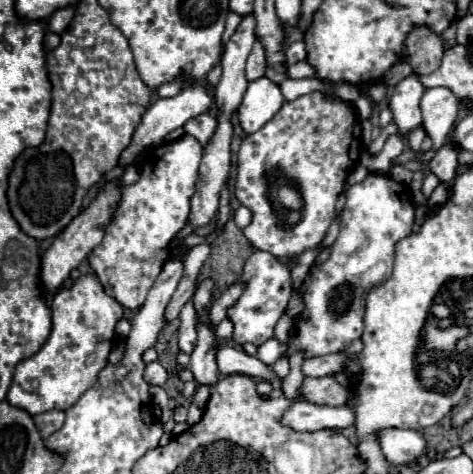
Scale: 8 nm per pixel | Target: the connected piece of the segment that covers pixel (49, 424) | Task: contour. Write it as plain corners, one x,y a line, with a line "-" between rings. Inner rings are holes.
46,411
40,415
34,415
34,421
42,433
42,437
50,437
54,431
58,431
64,423
64,411

